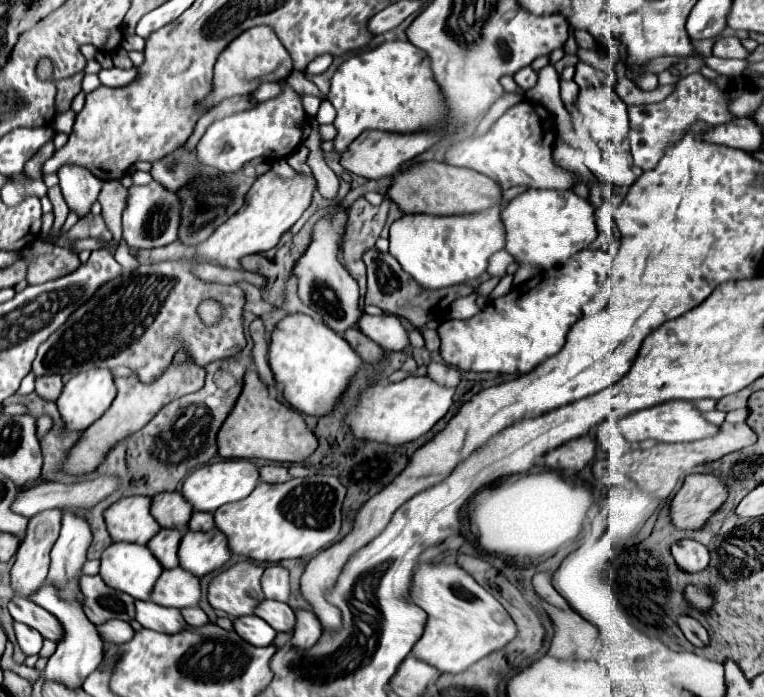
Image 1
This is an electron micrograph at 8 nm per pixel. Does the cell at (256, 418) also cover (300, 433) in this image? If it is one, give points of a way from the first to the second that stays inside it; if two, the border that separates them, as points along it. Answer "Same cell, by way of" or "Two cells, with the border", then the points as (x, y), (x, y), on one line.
Same cell, by way of (288, 441)

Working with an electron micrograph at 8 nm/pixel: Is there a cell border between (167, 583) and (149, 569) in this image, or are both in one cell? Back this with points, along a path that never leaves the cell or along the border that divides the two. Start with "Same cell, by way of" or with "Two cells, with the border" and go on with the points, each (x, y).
Two cells, with the border (150, 600), (152, 590), (155, 588), (158, 578), (160, 578), (160, 576), (163, 574), (163, 569)

